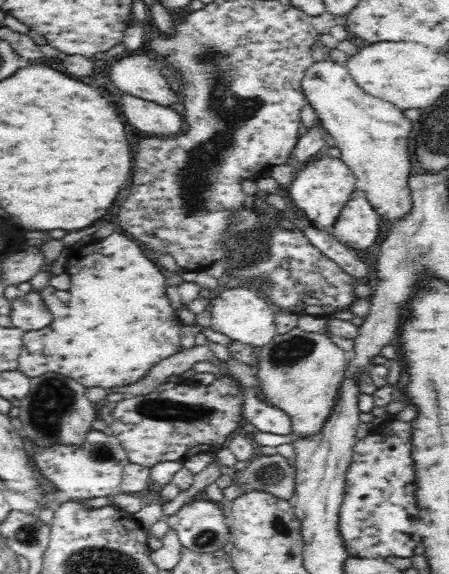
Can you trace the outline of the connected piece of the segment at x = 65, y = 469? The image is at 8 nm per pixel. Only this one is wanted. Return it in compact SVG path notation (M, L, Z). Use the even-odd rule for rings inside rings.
M92 431L83 450L74 448L53 448L42 450L32 448L32 456L41 473L57 487L59 503L72 500L95 499L96 497L115 496L122 491L120 485L128 457L119 440L109 434Z

